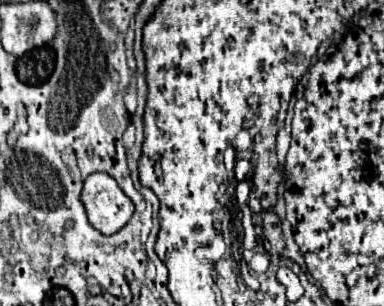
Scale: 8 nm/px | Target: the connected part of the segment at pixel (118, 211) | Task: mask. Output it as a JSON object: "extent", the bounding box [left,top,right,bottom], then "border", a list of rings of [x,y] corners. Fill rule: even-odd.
{"extent":[82,174,134,234],"border":[[[92,174],[84,182],[82,204],[90,224],[102,234],[116,234],[134,214],[132,200],[108,174]]]}

